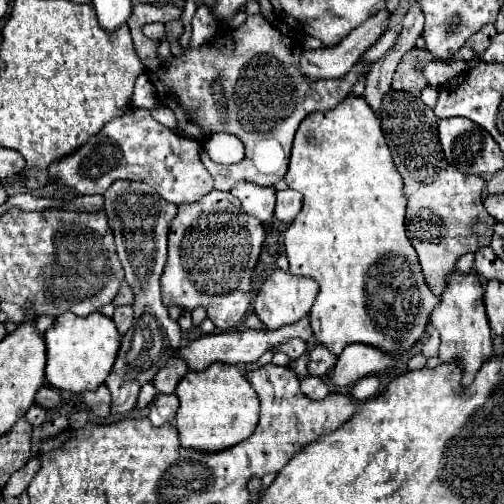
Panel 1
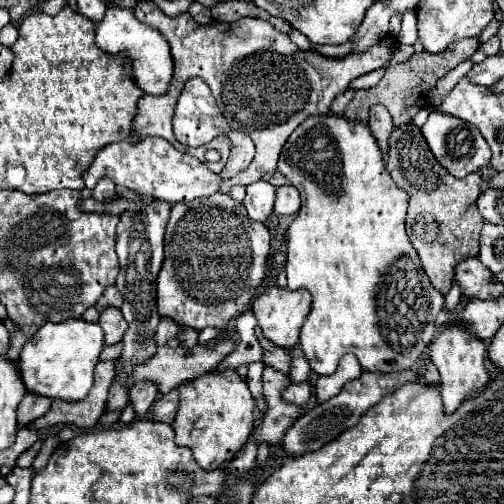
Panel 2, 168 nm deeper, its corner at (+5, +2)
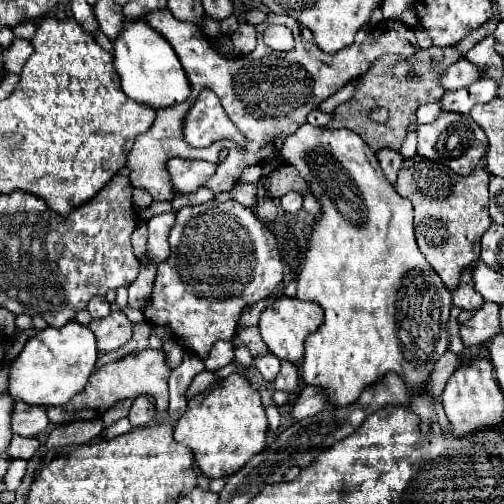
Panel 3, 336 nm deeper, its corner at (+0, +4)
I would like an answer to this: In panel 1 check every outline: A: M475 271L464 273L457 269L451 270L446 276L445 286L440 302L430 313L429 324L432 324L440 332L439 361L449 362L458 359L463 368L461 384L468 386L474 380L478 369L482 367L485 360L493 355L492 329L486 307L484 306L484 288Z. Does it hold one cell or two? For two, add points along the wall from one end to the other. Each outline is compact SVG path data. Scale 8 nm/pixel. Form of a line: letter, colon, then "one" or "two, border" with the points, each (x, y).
A: one

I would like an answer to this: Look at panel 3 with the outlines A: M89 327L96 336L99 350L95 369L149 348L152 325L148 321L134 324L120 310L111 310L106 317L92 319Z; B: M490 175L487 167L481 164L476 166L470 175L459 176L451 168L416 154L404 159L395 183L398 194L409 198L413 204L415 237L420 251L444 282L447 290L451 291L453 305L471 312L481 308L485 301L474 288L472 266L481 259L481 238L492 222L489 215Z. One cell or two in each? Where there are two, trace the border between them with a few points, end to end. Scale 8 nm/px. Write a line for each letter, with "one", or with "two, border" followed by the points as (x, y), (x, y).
A: two, border (134, 324), (132, 326), (132, 335), (126, 342), (116, 349), (99, 353)
B: two, border (471, 266), (467, 266), (461, 272), (459, 283), (453, 291)

